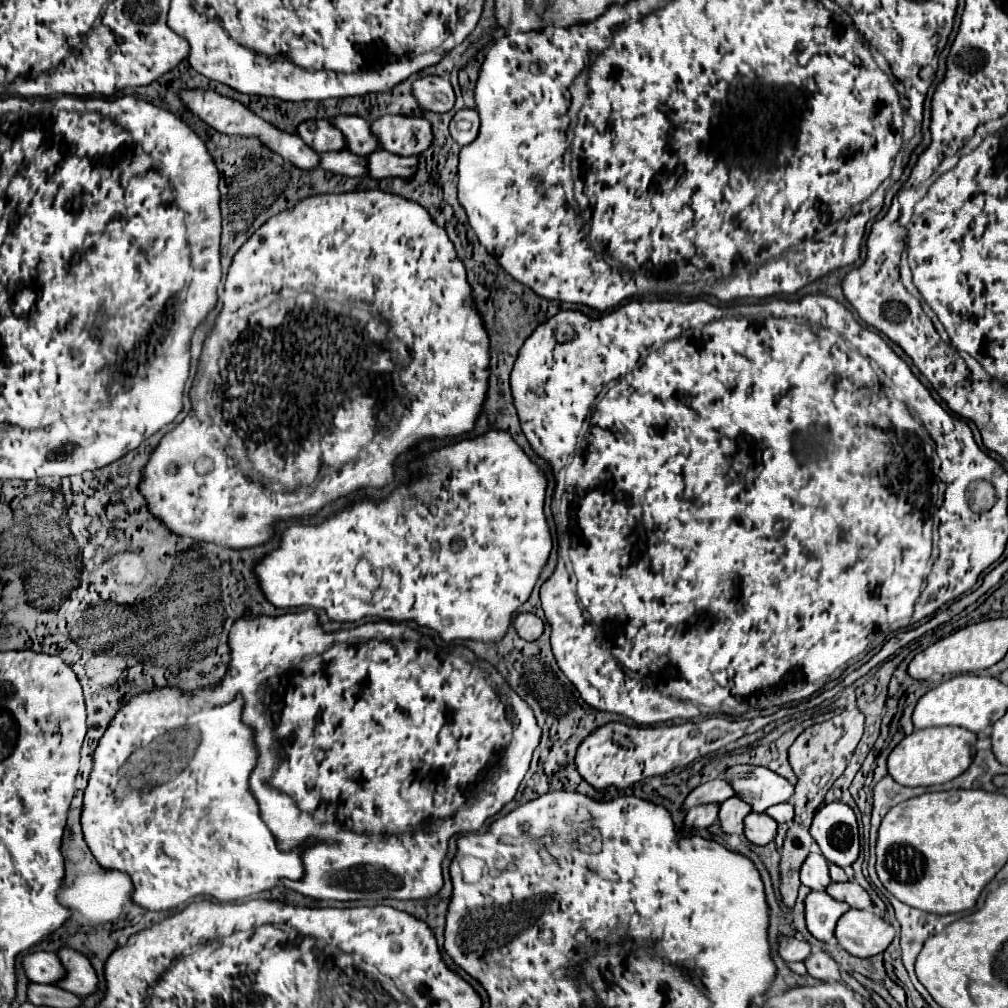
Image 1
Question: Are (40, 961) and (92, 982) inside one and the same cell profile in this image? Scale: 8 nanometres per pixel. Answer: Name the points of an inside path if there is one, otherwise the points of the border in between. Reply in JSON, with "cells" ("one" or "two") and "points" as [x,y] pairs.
{"cells":"two","points":[[55,952],[55,955],[58,955],[62,966],[65,968],[65,976],[58,980],[58,983],[55,983],[55,985]]}

